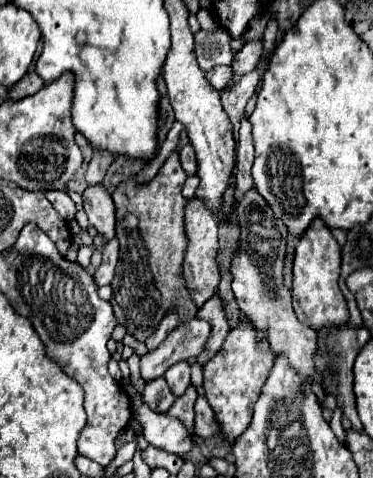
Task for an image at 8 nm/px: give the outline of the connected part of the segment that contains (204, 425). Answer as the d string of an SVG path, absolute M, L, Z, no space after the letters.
M198 397L198 399L196 399L194 411L196 411L194 433L196 433L198 437L214 437L220 427L218 427L218 421L216 421L214 411L212 411L212 407L208 405L206 397Z

